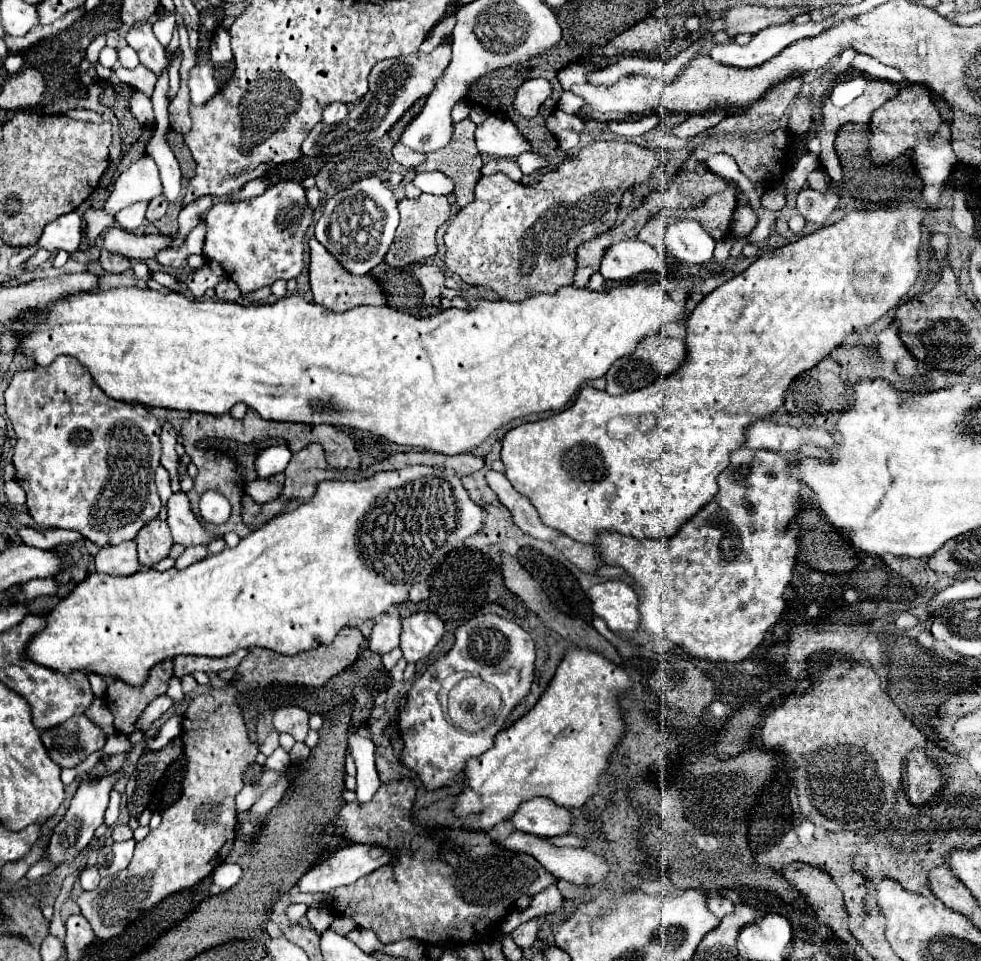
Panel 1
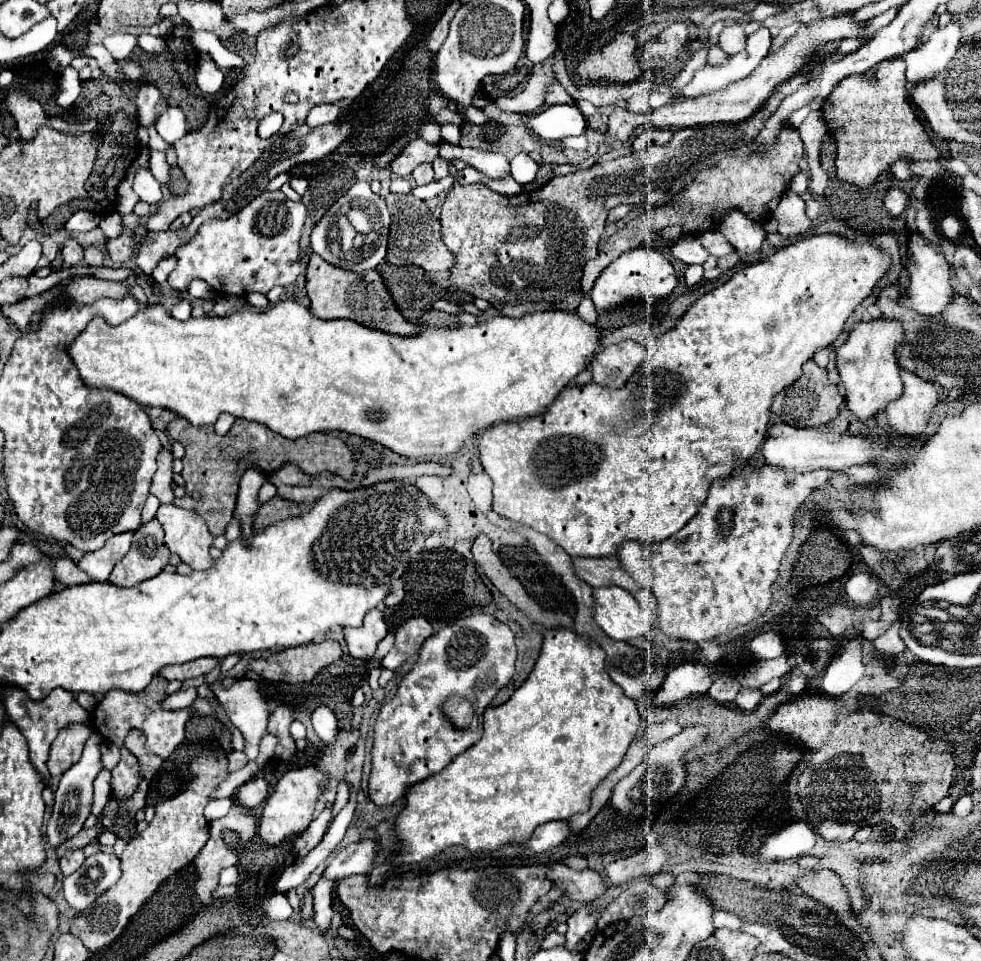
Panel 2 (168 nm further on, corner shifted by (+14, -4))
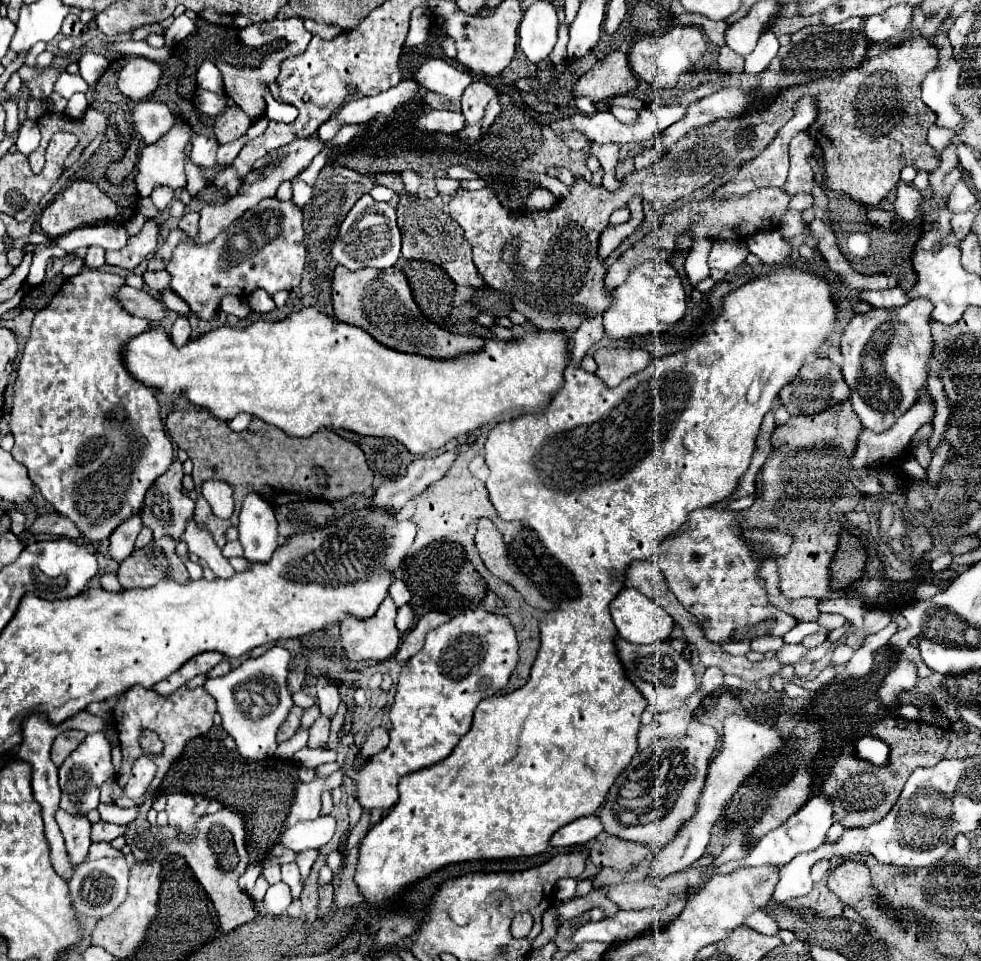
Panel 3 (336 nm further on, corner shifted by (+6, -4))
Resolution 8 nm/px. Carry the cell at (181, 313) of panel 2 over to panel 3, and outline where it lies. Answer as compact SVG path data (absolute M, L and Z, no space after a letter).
M177 318L173 330L171 330L171 340L173 344L177 346L183 346L187 340L189 340L189 334L191 334L191 326L189 326L189 320L187 318Z

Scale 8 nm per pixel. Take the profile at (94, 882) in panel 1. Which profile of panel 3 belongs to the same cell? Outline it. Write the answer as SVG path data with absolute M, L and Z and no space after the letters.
M59 810L55 814L57 824L63 832L65 838L65 846L69 856L73 858L73 862L81 864L87 856L87 850L91 846L91 822L87 820L87 816L81 814L69 814L65 810Z

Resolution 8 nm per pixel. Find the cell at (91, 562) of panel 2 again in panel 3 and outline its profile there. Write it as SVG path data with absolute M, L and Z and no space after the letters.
M133 514L133 518L127 518L121 526L117 526L117 530L113 530L113 534L109 536L111 546L109 546L109 554L117 560L123 562L131 552L133 552L133 544L137 534L141 532L141 518Z

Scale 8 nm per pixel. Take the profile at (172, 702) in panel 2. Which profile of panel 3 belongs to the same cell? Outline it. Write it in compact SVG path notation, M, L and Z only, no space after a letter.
M273 646L263 652L259 658L247 658L241 666L231 670L225 676L209 678L203 686L215 698L217 712L221 714L221 726L235 740L241 756L249 760L261 760L273 756L277 750L275 734L285 722L289 710L293 708L291 690L287 686L287 676L291 670L291 654Z

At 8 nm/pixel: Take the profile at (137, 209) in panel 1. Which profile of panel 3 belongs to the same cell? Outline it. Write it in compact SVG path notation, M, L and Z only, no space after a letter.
M175 126L169 134L165 134L157 144L145 146L139 158L139 174L137 174L137 192L139 196L149 196L157 186L169 186L173 190L185 186L185 148L191 144L193 130Z

